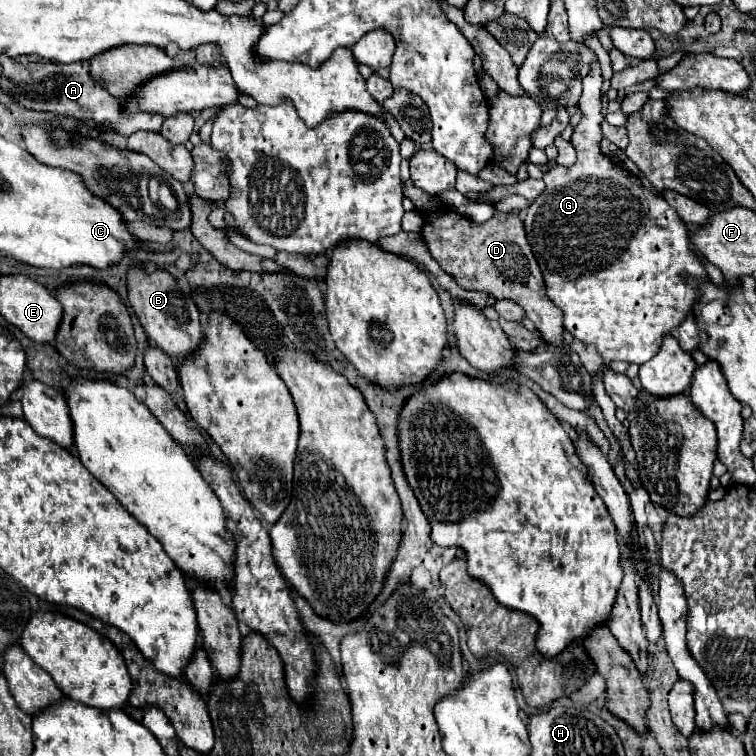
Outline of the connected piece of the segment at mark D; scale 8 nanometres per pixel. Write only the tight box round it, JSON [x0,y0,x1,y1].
[421,208,565,346]

